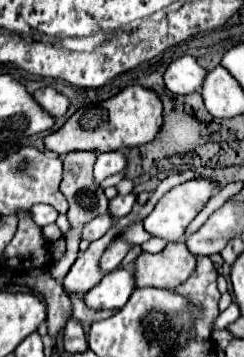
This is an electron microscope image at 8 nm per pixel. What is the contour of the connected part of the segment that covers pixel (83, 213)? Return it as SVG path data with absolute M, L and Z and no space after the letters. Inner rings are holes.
M86 150L86 152L68 152L68 154L64 156L64 180L62 180L62 184L60 184L60 190L62 190L64 198L66 198L68 204L70 204L70 208L68 208L68 212L66 212L66 216L68 216L68 220L70 220L70 230L68 230L68 234L64 236L64 238L66 238L66 254L64 254L64 258L60 258L58 262L54 262L52 268L50 268L50 274L52 274L58 282L64 280L64 276L68 274L70 266L74 264L74 260L76 260L76 256L78 256L80 232L82 232L84 224L86 224L88 220L94 220L96 216L108 214L108 198L106 198L106 194L100 190L100 184L98 184L98 182L94 180L94 176L92 176L94 162L96 162L96 152L88 152L88 150Z

